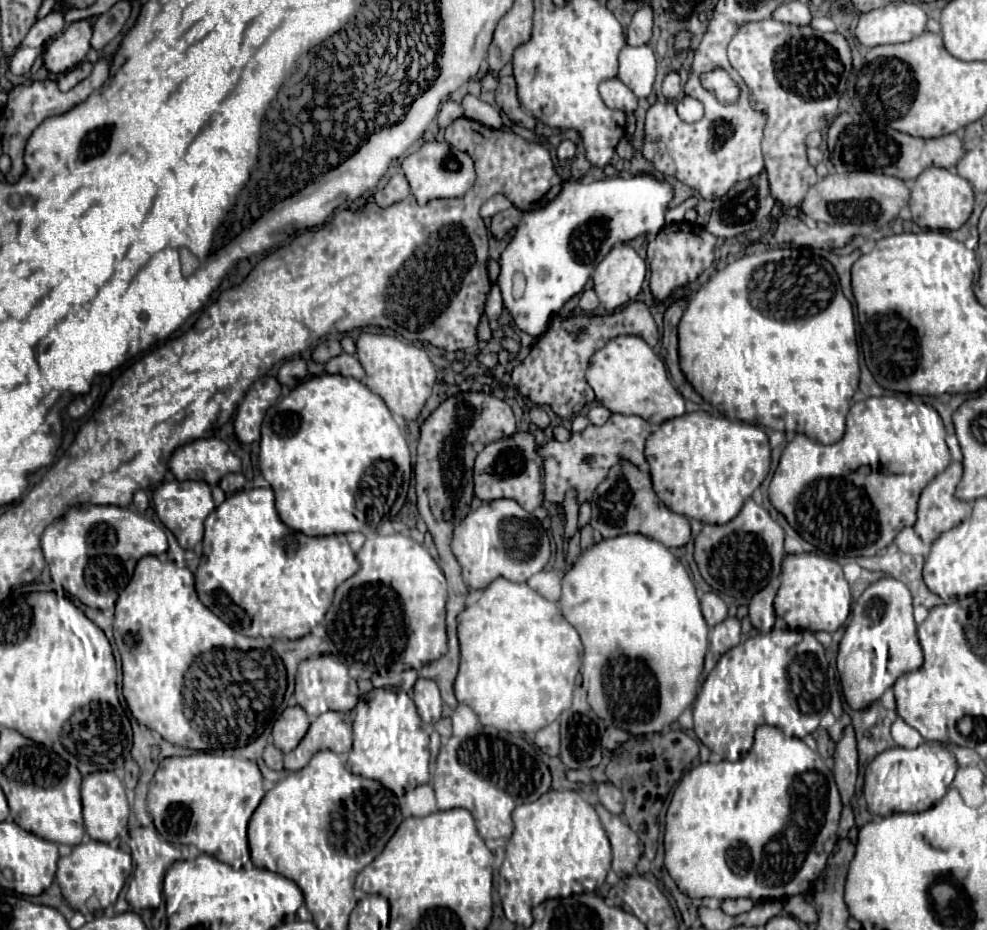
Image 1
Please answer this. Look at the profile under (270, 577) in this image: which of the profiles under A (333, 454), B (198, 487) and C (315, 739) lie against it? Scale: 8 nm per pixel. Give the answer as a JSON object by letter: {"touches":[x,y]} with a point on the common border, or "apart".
{"A":{"touches":[280,517]},"B":{"touches":[203,525]},"C":"apart"}

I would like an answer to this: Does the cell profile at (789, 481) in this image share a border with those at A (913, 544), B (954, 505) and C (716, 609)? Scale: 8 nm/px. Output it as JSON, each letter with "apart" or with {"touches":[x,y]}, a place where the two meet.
{"A":{"touches":[899,532]},"B":{"touches":[920,493]},"C":"apart"}

